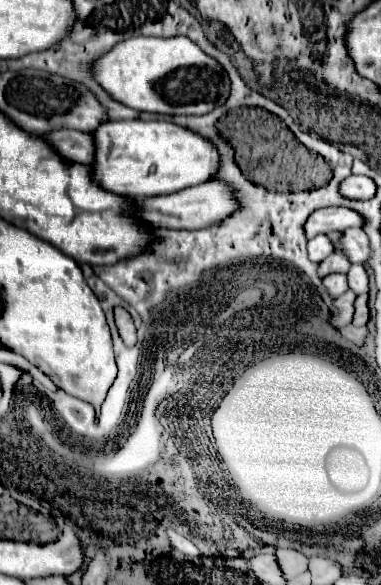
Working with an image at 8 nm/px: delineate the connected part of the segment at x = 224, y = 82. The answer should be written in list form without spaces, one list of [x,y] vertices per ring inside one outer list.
[[[131,37],[127,41],[119,41],[115,49],[107,51],[103,57],[91,63],[91,77],[119,103],[147,113],[159,115],[205,115],[213,107],[223,105],[229,97],[229,77],[221,69],[221,65],[205,55],[193,41],[187,37]]]

